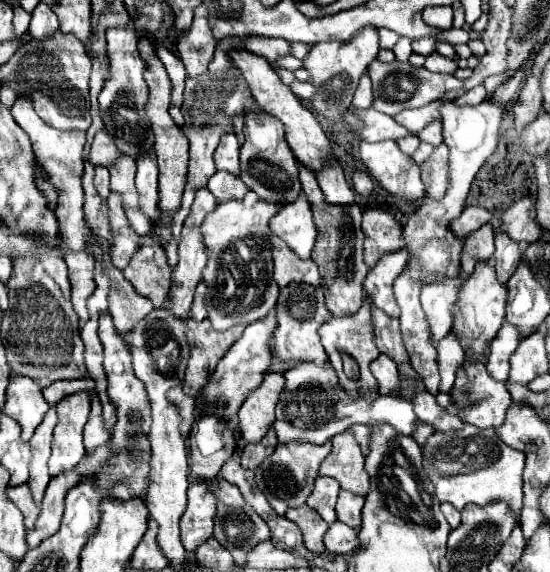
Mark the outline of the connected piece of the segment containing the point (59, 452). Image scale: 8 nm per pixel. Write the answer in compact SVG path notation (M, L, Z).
M74 393L56 403L58 423L54 427L52 457L50 457L50 477L62 475L78 465L86 455L82 443L82 431L90 415L90 395Z

